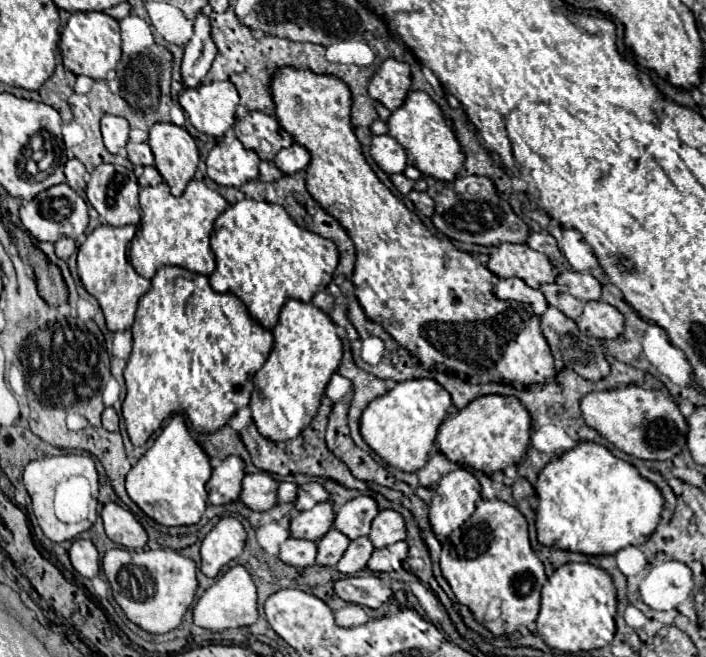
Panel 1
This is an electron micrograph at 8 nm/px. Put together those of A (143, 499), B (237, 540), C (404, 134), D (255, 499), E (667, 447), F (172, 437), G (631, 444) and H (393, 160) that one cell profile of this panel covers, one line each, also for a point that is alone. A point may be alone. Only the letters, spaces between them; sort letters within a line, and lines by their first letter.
A F
B
C
D
E G
H

